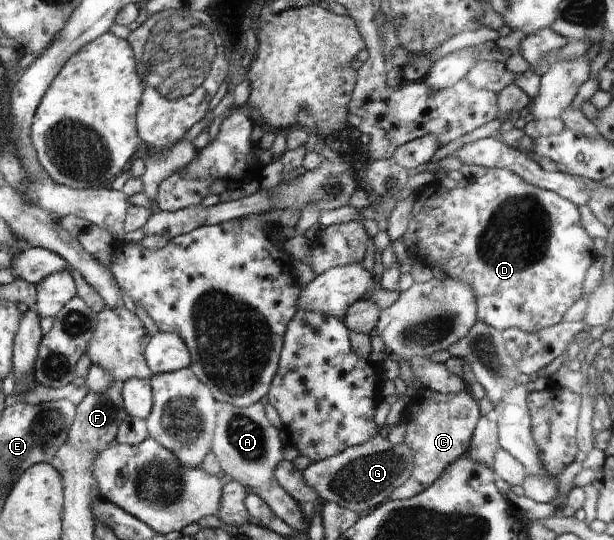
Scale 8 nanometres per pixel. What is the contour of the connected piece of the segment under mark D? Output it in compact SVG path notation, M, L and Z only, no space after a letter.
M488 168L483 177L470 179L466 187L456 186L454 189L448 189L439 184L438 181L432 181L427 186L420 188L415 195L415 203L409 215L407 232L403 234L402 241L409 249L413 259L424 261L431 268L442 269L451 278L464 280L471 284L471 288L475 291L477 297L477 318L482 323L500 331L506 328L518 328L532 333L564 321L562 316L566 313L566 310L574 301L583 296L582 283L584 283L586 271L591 265L595 264L597 258L593 244L594 239L580 224L580 213L575 203L560 197L556 192L536 187L534 184L520 179L520 176L517 176L514 172L502 168Z

